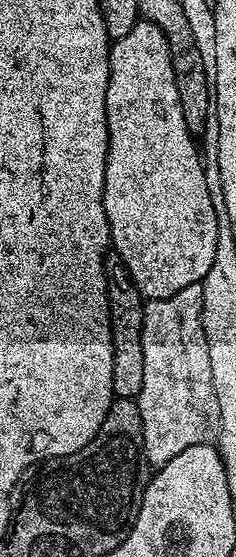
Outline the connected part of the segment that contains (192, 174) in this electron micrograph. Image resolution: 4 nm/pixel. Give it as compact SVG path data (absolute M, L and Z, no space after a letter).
M145 20L136 23L128 36L117 39L110 48L104 212L110 225L113 253L120 256L135 288L146 300L176 296L180 288L201 282L204 276L208 276L212 260L216 260L216 208L212 204L212 196L208 196L208 184L204 181L207 171L202 166L195 135L188 132L188 124L184 124L184 112L180 112L180 92L176 92L170 56L170 45L164 32L160 32L156 24Z

